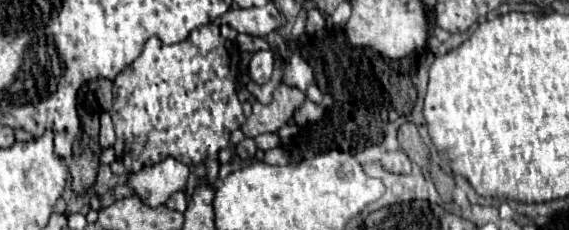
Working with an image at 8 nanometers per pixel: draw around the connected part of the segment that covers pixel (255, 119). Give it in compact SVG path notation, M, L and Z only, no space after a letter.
M280 85L274 91L272 103L268 103L268 105L262 105L258 101L254 103L252 115L242 125L242 133L252 139L262 133L276 133L292 119L296 107L300 107L304 103L304 99L306 99L306 95L300 89Z

